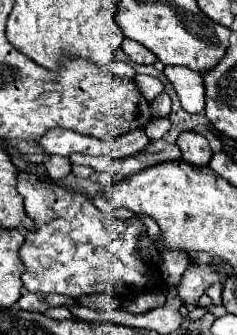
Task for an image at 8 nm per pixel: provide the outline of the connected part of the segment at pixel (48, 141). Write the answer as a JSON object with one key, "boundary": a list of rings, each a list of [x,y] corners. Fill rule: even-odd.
{"boundary":[[[49,129],[39,139],[39,145],[49,155],[69,157],[71,153],[83,153],[83,135],[67,129]]]}

